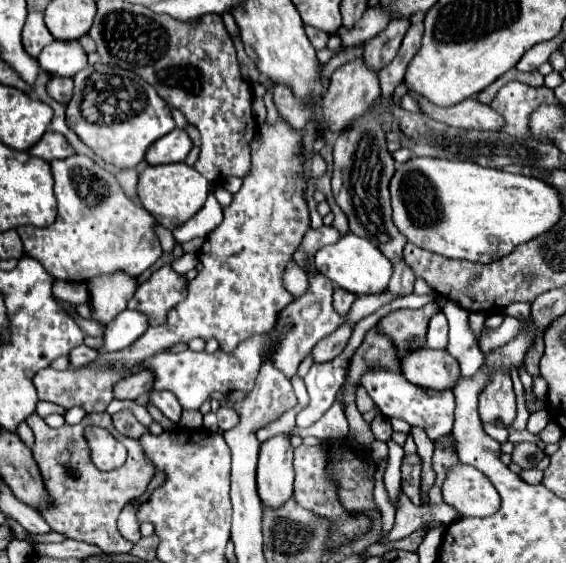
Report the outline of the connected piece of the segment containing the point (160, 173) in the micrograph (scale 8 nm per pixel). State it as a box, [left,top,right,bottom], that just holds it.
[138,164,208,230]

